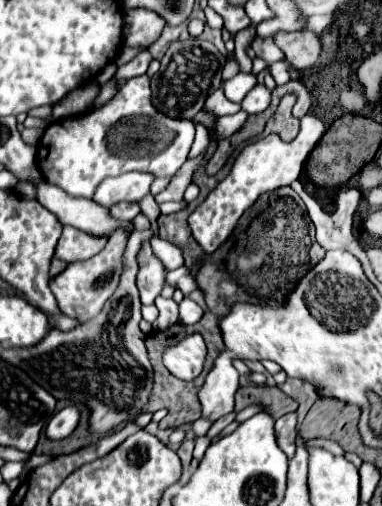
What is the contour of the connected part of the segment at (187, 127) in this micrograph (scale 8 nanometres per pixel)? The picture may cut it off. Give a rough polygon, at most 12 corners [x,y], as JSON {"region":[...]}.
{"region":[[148,75],[50,123],[46,181],[92,199],[104,177],[172,177],[194,123],[164,117]]}

